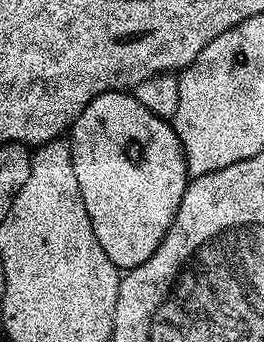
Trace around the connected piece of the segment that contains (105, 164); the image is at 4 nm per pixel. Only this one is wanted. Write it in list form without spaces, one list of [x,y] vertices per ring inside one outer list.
[[[108,92],[102,96],[96,96],[85,107],[83,114],[79,114],[79,118],[73,123],[71,129],[71,147],[73,150],[75,178],[79,178],[79,194],[83,194],[83,206],[87,206],[87,214],[91,218],[91,230],[95,230],[95,238],[99,242],[99,246],[103,246],[103,254],[107,254],[107,258],[111,258],[111,262],[118,270],[128,270],[139,266],[143,262],[147,262],[147,258],[151,258],[151,254],[155,254],[159,242],[163,242],[167,230],[171,230],[171,222],[175,222],[175,214],[179,210],[179,202],[183,202],[185,187],[191,179],[185,165],[183,146],[175,134],[172,123],[159,118],[155,114],[151,114],[151,110],[147,110],[147,106],[143,106],[143,102],[139,102],[136,95],[129,92]]]

